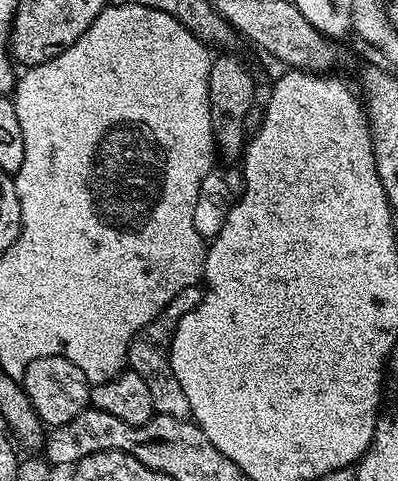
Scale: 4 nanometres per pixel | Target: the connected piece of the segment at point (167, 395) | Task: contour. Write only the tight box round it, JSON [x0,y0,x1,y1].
[127,285,202,419]

